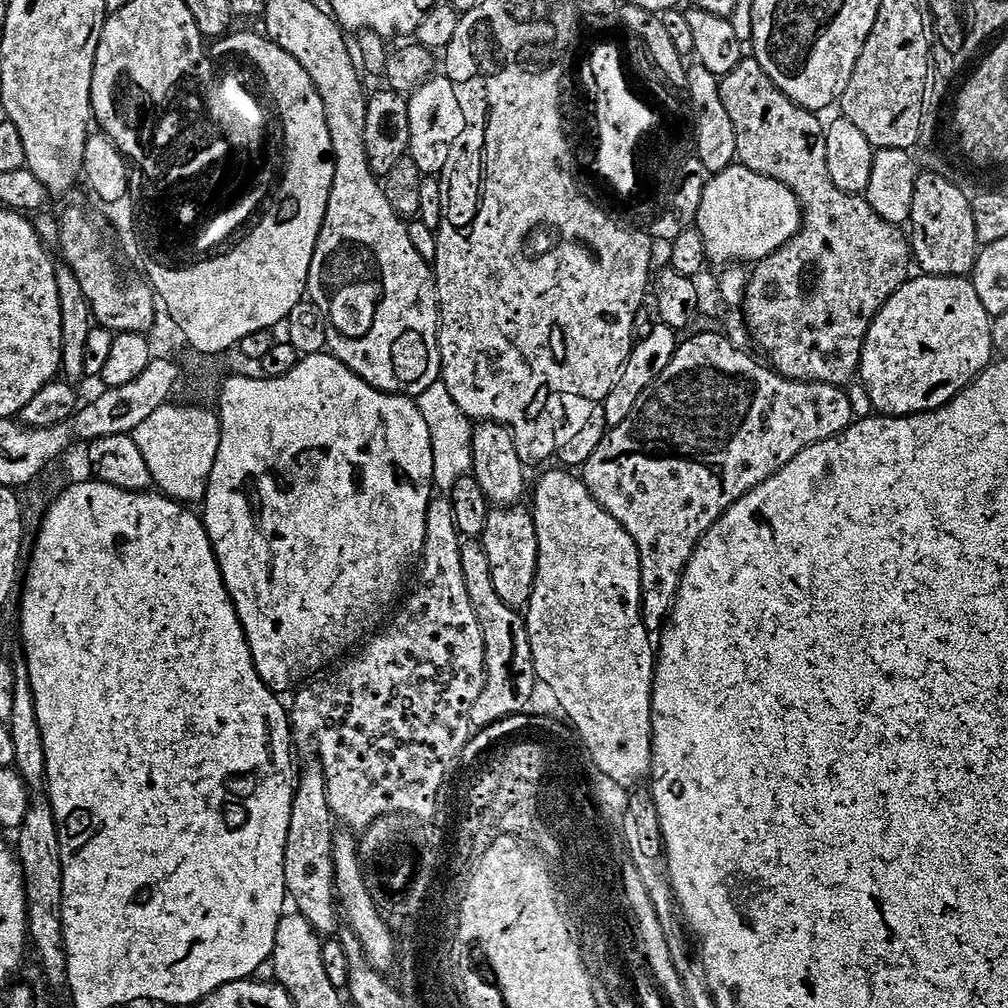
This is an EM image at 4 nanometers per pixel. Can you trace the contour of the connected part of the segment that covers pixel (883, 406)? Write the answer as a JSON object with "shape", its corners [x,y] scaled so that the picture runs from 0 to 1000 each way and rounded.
{"shape":[[[913,272],[910,278],[898,278],[865,314],[853,346],[851,373],[857,376],[865,401],[873,408],[870,410],[881,415],[910,413],[912,409],[926,409],[941,401],[985,360],[985,316],[978,304],[974,304],[974,296],[970,296],[963,277]]]}

